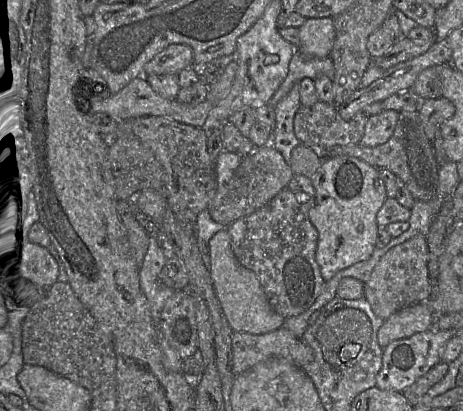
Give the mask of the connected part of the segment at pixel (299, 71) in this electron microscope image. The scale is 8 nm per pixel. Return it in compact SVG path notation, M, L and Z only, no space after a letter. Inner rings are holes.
M296 50L291 58L287 77L271 98L269 105L275 108L278 102L302 79L310 78L315 80L320 75L325 75L333 80L335 69L331 58L308 57L300 50Z

